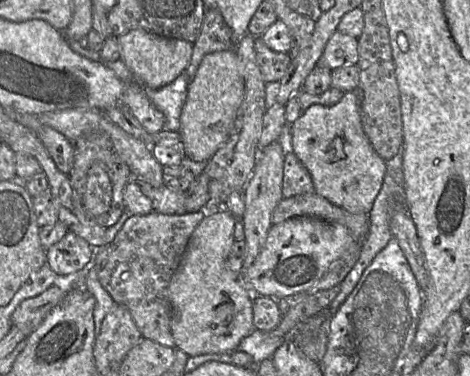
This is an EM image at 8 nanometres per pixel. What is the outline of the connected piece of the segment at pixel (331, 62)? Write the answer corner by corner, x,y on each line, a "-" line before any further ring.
336,30
326,43
317,65
334,70
356,65
358,59
358,39

